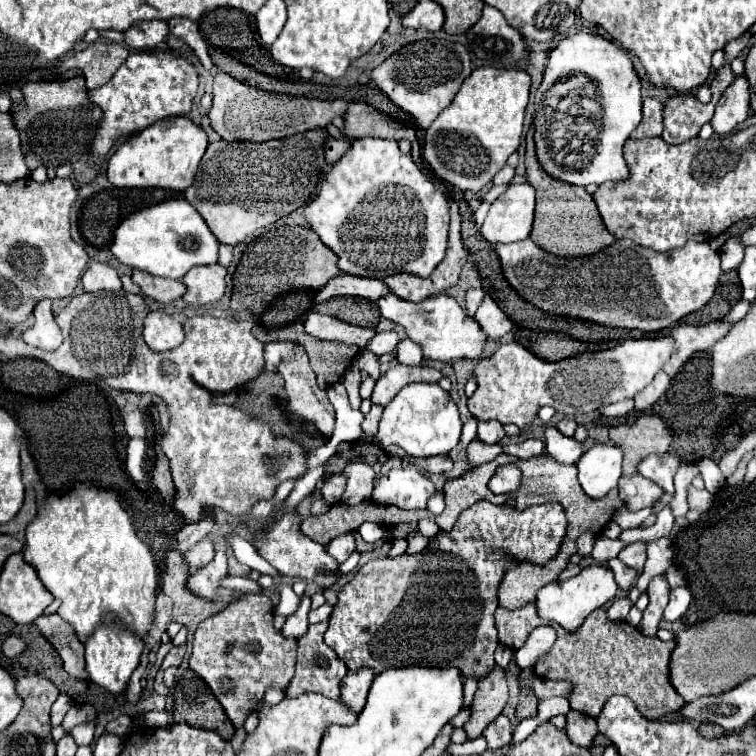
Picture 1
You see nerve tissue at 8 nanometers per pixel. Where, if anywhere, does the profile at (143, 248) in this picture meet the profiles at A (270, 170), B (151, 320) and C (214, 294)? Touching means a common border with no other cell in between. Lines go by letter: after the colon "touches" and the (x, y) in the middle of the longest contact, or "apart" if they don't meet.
A: touches (203, 219)
B: apart
C: touches (198, 265)

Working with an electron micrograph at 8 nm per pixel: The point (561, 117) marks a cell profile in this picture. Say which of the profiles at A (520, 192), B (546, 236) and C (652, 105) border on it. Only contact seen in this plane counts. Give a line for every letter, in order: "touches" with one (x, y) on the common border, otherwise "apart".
A: apart
B: touches (548, 173)
C: touches (640, 121)

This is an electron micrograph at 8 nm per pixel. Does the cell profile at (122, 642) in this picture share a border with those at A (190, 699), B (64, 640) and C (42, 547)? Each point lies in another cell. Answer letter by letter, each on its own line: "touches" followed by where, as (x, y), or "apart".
A: apart
B: touches (84, 661)
C: touches (115, 625)

